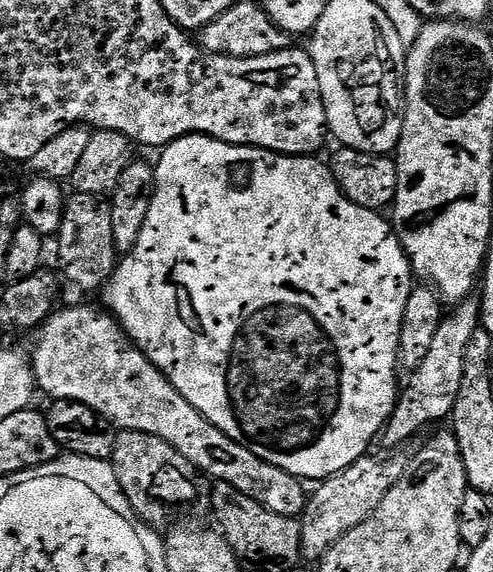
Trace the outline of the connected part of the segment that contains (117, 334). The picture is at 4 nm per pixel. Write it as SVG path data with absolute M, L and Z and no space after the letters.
M73 306L70 310L58 309L44 325L40 327L37 347L31 353L31 365L35 386L38 391L50 394L50 399L58 402L78 402L91 408L110 427L118 431L154 434L159 440L171 444L206 479L214 478L214 483L233 487L246 499L258 502L269 509L270 515L278 514L284 518L297 518L304 514L307 490L300 481L287 472L259 460L247 448L231 441L219 428L211 425L204 416L178 392L165 375L151 364L151 360L141 350L127 347L127 339L121 329L121 323L104 309L92 310L89 306Z

